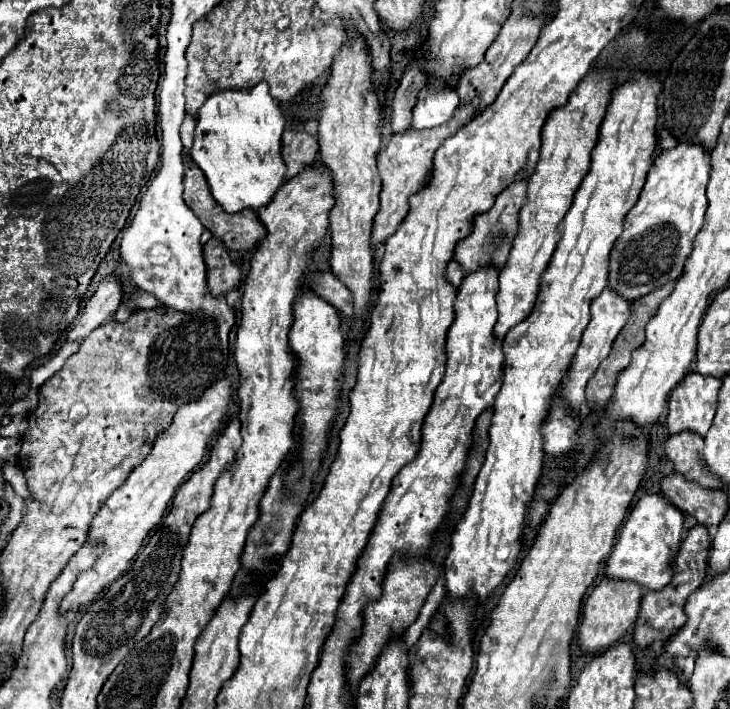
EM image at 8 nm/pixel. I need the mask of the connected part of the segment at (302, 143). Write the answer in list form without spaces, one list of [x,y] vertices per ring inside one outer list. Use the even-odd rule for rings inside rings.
[[[285,131],[281,141],[281,153],[283,161],[287,165],[287,179],[301,173],[311,161],[315,161],[319,153],[317,139],[303,131]]]

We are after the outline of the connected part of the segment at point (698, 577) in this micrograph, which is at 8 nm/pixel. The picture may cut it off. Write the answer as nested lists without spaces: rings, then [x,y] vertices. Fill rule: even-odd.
[[[697,525],[689,531],[687,539],[681,543],[681,549],[675,557],[675,577],[671,579],[671,585],[661,591],[647,591],[643,595],[638,619],[636,621],[633,641],[639,647],[647,647],[653,641],[667,641],[671,639],[683,625],[685,625],[685,599],[699,589],[699,585],[705,581],[705,567],[707,567],[707,555],[709,555],[709,533],[707,527]]]

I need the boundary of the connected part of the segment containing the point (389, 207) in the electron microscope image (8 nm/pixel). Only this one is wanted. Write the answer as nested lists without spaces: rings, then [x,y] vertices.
[[[475,99],[469,105],[457,107],[453,119],[447,125],[435,127],[435,129],[423,129],[423,131],[415,131],[415,129],[407,129],[405,133],[393,135],[393,139],[389,141],[389,145],[379,153],[377,159],[377,169],[379,169],[379,177],[381,177],[381,207],[379,213],[373,219],[373,233],[371,233],[371,243],[373,249],[379,243],[385,243],[387,237],[391,237],[399,223],[403,221],[403,217],[409,211],[409,197],[417,191],[421,191],[431,175],[431,167],[433,167],[433,153],[439,147],[439,143],[447,137],[451,137],[453,133],[457,133],[467,121],[471,121],[475,107],[477,107],[479,99]]]

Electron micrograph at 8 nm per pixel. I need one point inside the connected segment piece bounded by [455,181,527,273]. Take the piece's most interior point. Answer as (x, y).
(493, 232)

